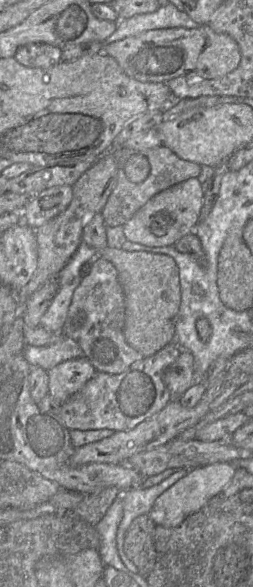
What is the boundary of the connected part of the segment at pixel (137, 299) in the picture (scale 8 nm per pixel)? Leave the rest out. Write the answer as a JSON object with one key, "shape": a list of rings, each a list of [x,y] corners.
{"shape":[[[102,213],[94,215],[86,224],[83,229],[82,240],[94,248],[101,258],[105,258],[111,262],[118,272],[118,278],[125,295],[124,336],[127,343],[145,357],[155,355],[169,343],[172,343],[175,335],[176,317],[181,303],[179,269],[175,260],[166,254],[125,251],[123,248],[117,249],[109,247],[107,245],[107,226]]]}

